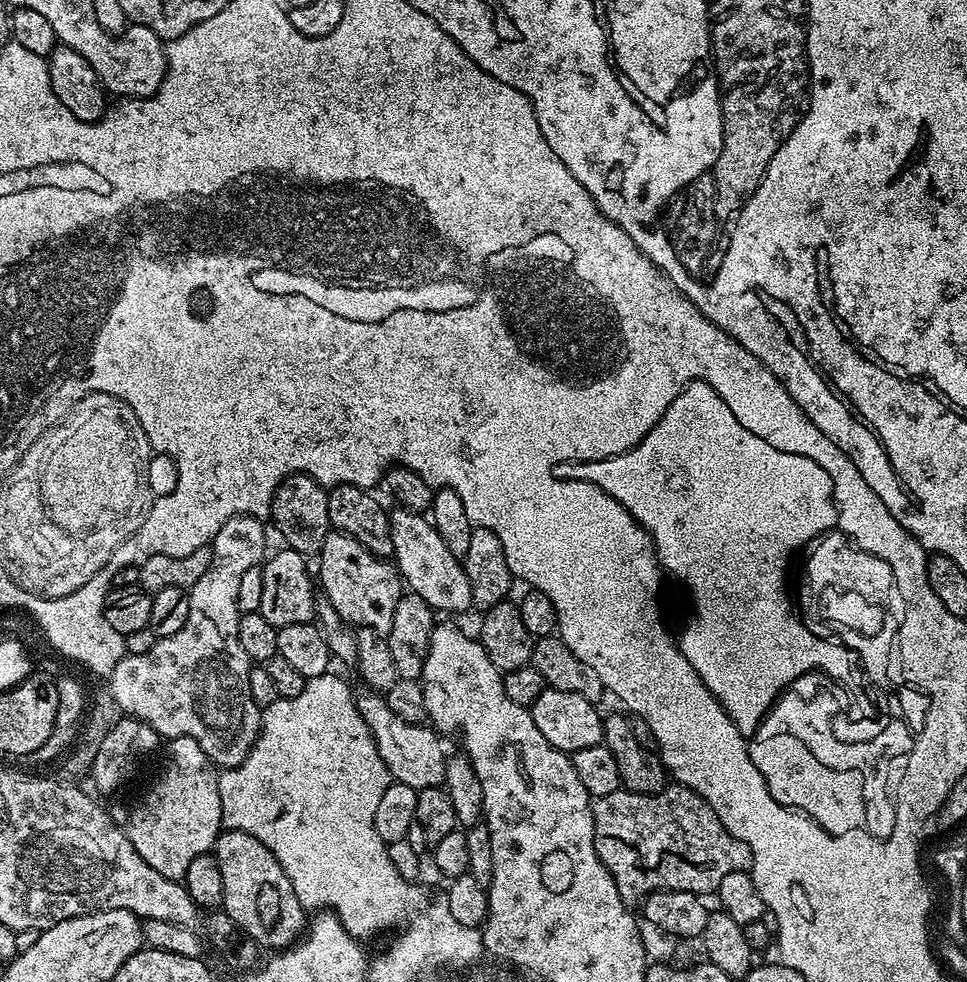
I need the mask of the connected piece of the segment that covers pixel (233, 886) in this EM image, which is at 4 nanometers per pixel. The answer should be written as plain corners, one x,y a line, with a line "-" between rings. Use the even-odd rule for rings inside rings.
231,830
221,831
214,855
222,870
224,913
234,918
237,928
252,939
253,945
261,944
271,950
293,947
305,935
306,909
298,902
298,894
294,894
294,886
290,886
290,878
286,878
286,870
282,870
278,858
258,838

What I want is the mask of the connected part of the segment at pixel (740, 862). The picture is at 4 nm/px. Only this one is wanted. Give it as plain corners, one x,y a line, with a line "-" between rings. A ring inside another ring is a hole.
666,786
657,796
621,790
595,797
592,817
598,858
614,878
622,902
629,906
639,905
653,892
715,893
726,874
748,872
752,867
750,846
731,836
708,803
697,792
683,786

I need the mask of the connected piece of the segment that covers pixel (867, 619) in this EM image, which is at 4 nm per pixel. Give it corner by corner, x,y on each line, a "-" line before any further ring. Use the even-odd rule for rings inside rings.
830,538
808,550
796,550
796,578
804,588
808,618
814,618
814,630
830,636
834,642
844,642
858,656
858,670
854,674
862,676
868,684
868,694
904,678
900,658
892,650
898,650
898,632
907,617
906,602
899,593
895,569
884,556
877,552
864,556
848,550
840,538
-
830,570
838,572
838,582
832,580
834,574

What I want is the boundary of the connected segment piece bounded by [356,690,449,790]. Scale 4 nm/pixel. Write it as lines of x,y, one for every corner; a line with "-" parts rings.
364,690
356,696
356,705
378,746
382,762
386,762
389,777
395,783
414,789
439,788
446,778
446,762
449,753
444,752
441,733
424,724
402,722
394,710
390,710
387,699
372,690

